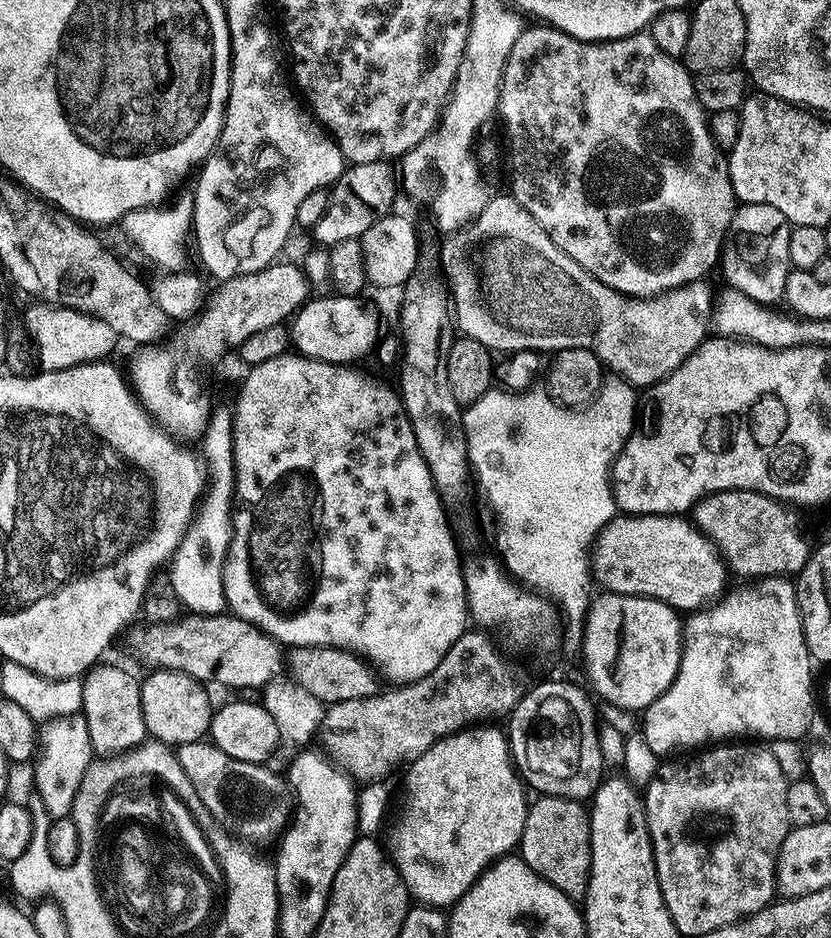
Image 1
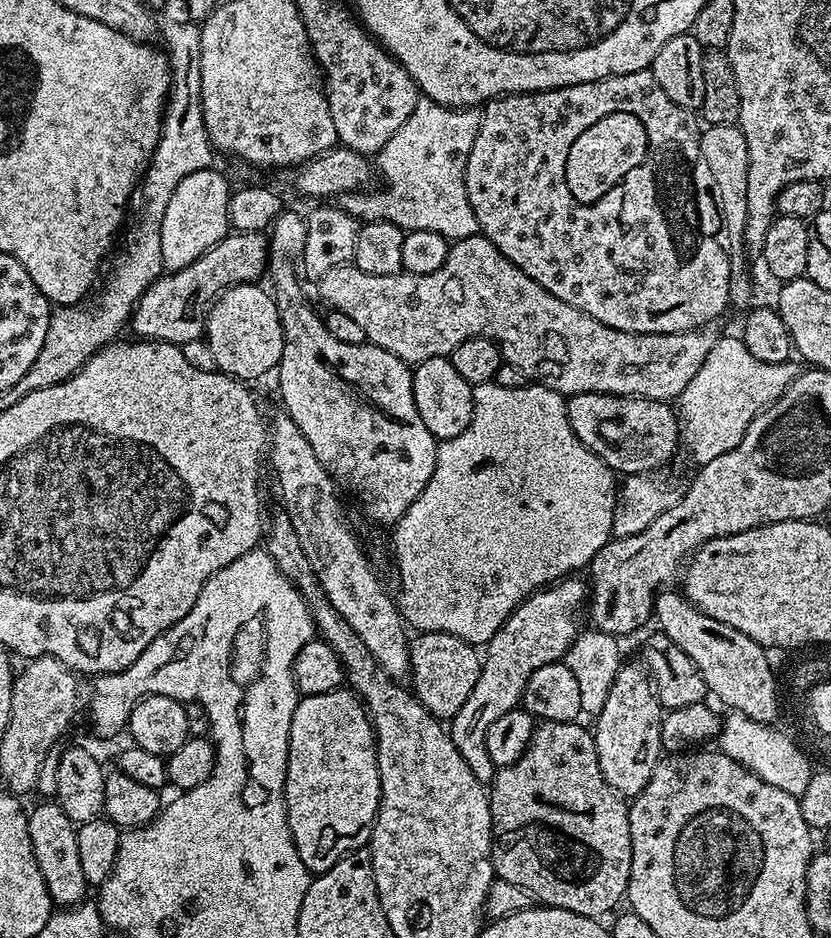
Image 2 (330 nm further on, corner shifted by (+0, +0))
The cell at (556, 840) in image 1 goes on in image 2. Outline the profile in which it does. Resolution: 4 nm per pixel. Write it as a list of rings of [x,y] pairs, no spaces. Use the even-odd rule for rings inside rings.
[[[549,720],[537,723],[522,758],[492,777],[488,797],[492,811],[492,870],[499,879],[522,886],[541,905],[604,918],[628,891],[632,861],[629,805],[602,778],[596,737],[582,725]]]

